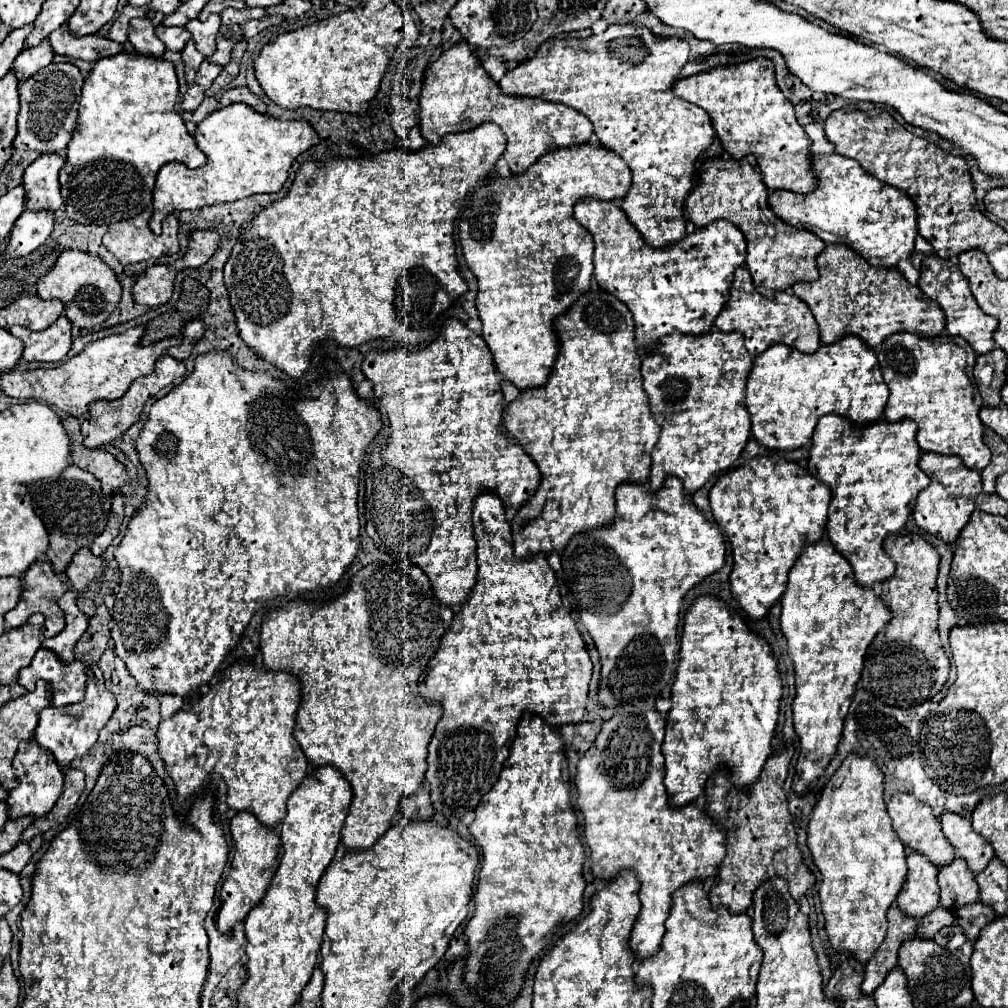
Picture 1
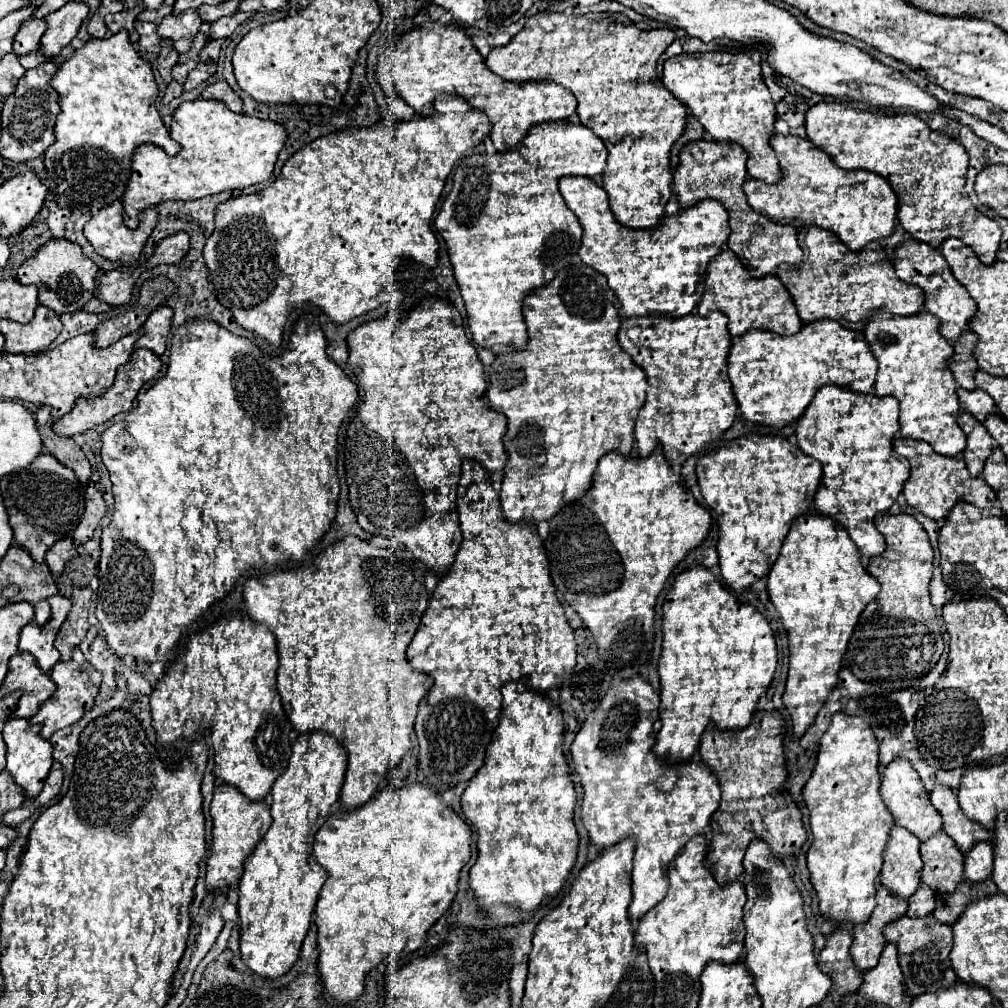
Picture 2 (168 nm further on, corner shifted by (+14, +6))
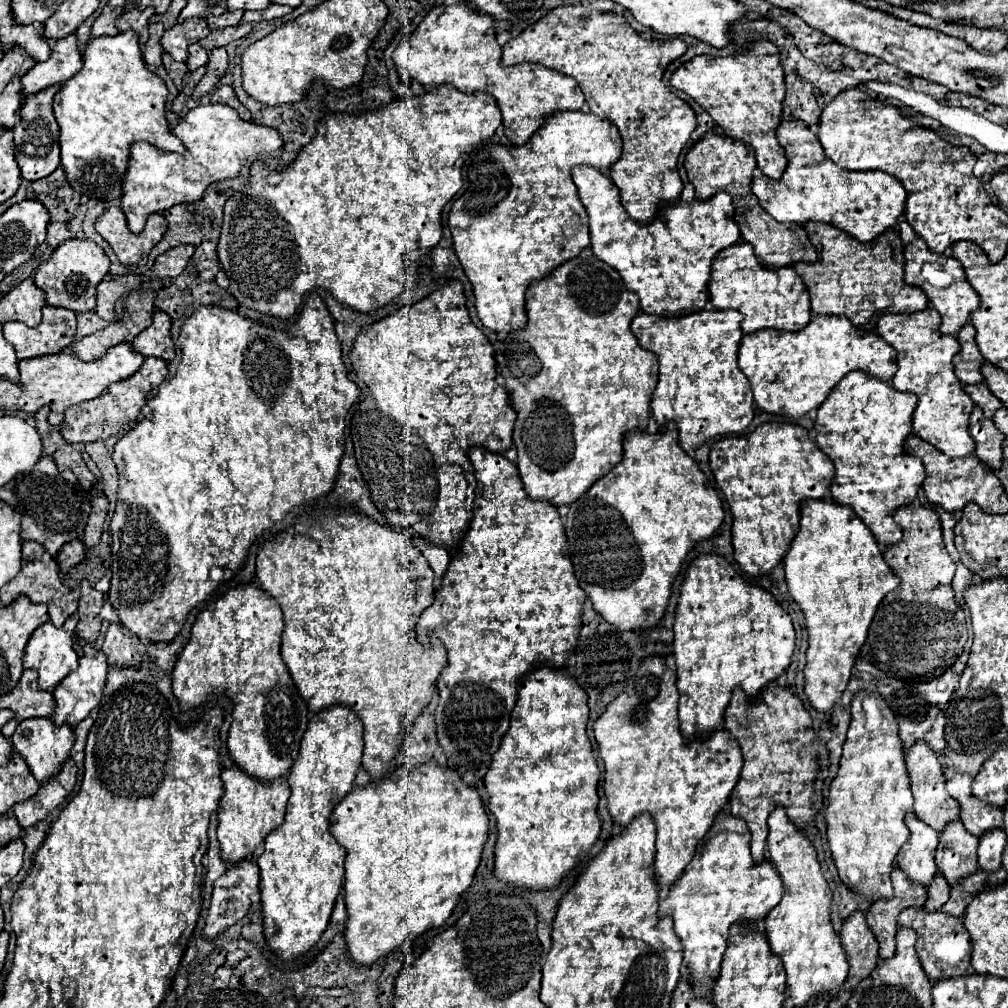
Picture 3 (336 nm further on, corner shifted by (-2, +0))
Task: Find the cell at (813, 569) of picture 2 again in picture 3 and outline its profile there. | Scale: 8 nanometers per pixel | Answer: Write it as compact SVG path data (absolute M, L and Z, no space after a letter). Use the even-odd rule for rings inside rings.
M802 500L800 504L800 530L794 538L794 544L784 556L784 570L786 570L786 584L792 598L798 602L806 616L808 628L808 650L806 650L806 686L804 692L810 704L818 712L828 712L834 702L840 700L850 674L856 662L856 656L868 636L870 622L876 614L880 600L894 588L898 588L900 578L894 576L882 552L876 544L876 538L864 526L864 522L848 508L828 500Z

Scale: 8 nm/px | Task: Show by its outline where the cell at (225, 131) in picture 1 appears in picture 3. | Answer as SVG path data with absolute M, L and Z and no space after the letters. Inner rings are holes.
M200 104L192 108L186 118L182 116L178 126L172 128L172 134L184 142L184 154L166 154L146 142L132 144L130 148L120 208L126 216L128 228L134 234L144 230L146 218L152 212L168 210L182 202L196 202L212 182L236 178L244 164L256 160L256 154L268 152L278 156L282 152L282 138L278 130L258 126L254 122L244 122L232 108L224 104Z

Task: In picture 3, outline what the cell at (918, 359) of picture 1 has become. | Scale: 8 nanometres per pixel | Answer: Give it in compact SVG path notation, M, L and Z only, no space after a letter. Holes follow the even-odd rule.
M932 306L914 314L882 314L876 322L876 330L898 352L898 370L892 378L892 386L900 392L914 392L918 396L914 434L950 458L972 454L974 442L968 432L968 418L974 402L954 374L952 358L960 350L960 344L954 336L940 332L940 314Z

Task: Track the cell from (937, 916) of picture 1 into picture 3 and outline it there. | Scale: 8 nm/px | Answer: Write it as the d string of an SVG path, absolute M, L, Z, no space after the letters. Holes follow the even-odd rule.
M940 870L936 872L936 876L932 878L932 882L928 884L928 900L924 904L924 910L932 912L932 910L940 910L942 904L948 900L950 896L950 886L948 882L944 880L944 876L940 876Z

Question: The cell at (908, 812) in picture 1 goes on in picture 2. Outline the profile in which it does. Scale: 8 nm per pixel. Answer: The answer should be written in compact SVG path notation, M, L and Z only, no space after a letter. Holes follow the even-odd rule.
M896 758L896 760L892 760L884 768L884 772L882 772L882 784L880 784L880 794L882 794L882 800L884 800L886 808L894 816L896 826L906 828L920 842L926 842L928 838L932 838L934 834L938 834L942 830L942 818L936 812L936 808L932 808L930 796L928 796L926 788L922 786L920 776L914 772L914 768L910 766L908 760Z

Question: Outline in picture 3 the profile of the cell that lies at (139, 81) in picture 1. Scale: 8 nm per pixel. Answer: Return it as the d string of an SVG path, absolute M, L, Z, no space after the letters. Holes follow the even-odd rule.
M134 30L120 32L116 36L92 38L82 52L82 70L66 80L54 96L54 116L60 126L60 160L66 170L66 178L84 200L120 200L122 196L122 176L128 166L130 146L138 140L146 140L164 152L184 152L184 144L170 132L166 122L166 84L148 70L142 60L138 34Z

